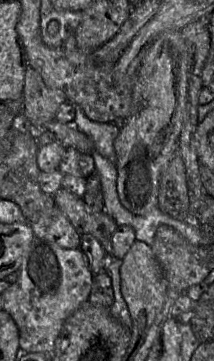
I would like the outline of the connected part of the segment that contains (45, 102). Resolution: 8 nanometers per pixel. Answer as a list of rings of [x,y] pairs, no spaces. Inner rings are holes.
[[[28,60],[22,100],[23,114],[33,124],[45,124],[56,119],[58,108],[67,98],[63,91],[46,86]]]

